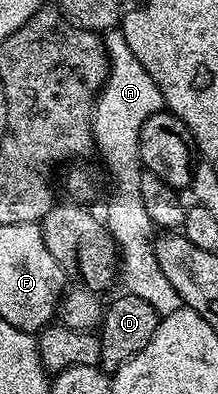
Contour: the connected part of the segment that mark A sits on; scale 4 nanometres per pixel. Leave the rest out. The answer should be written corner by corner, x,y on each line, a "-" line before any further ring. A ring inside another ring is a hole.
119,28
106,29
103,41
109,57
109,75
105,87
97,95
97,104
93,107
93,140
96,149
101,149
101,154
109,165
113,190
117,193
106,204
103,221
120,252
121,270
123,274
125,272
124,289
139,296
139,300
147,300
147,304
151,304
157,314
164,316
180,310
182,300
156,259
155,227
151,216
147,216
143,196
131,192
131,188
136,188
139,184
139,132
147,119
162,113
165,101
155,80
151,80
147,68
143,68
135,52
127,48
127,40

